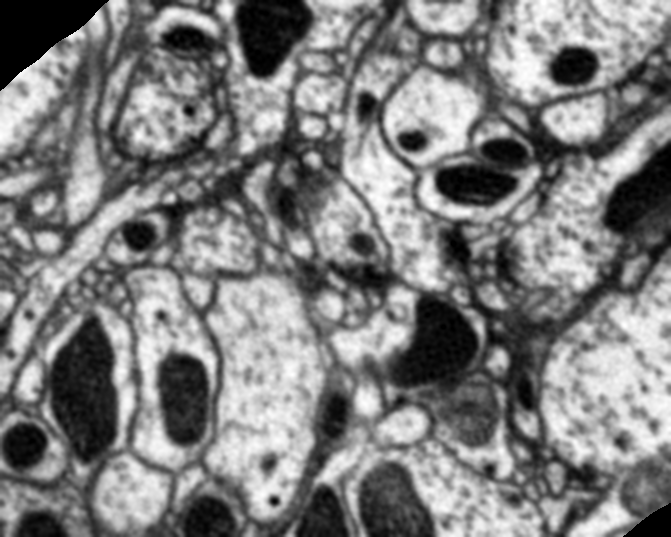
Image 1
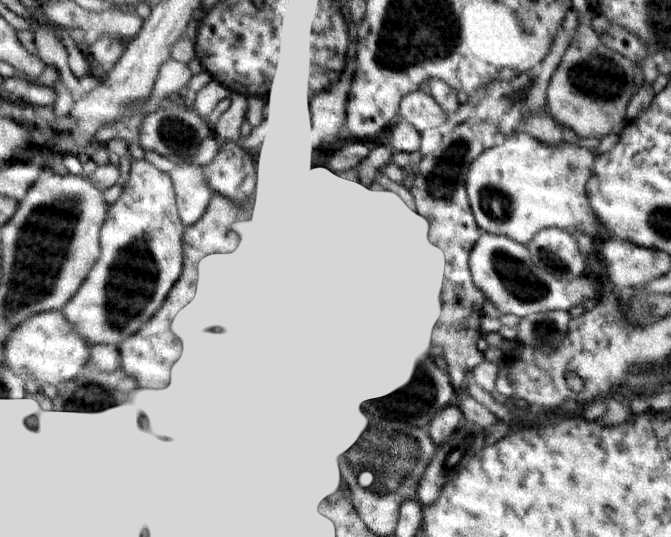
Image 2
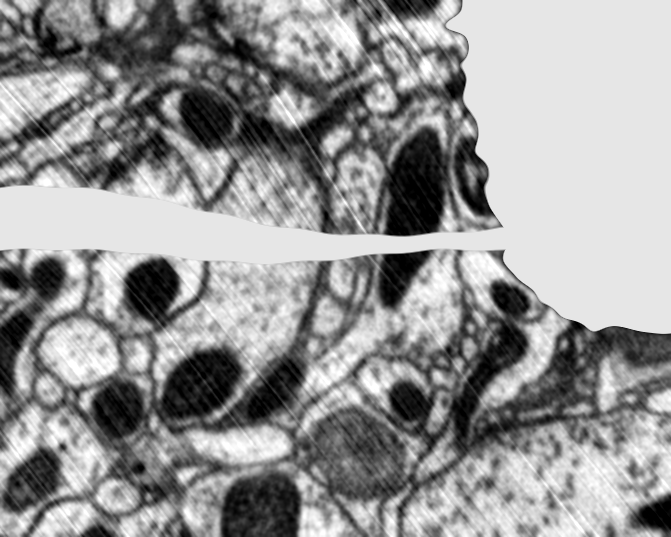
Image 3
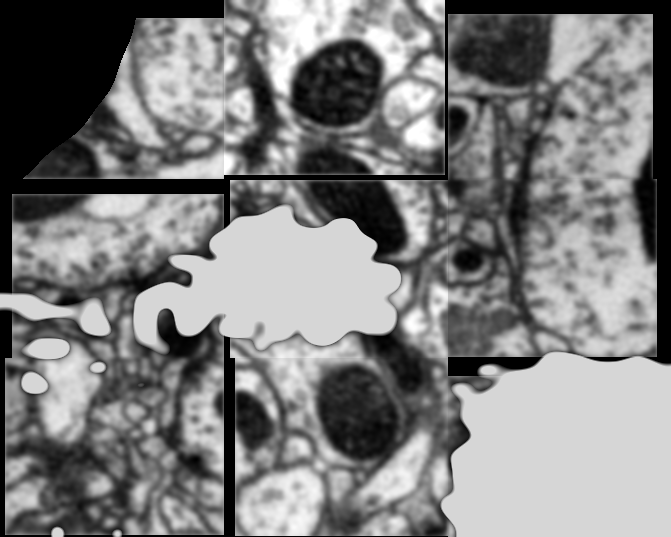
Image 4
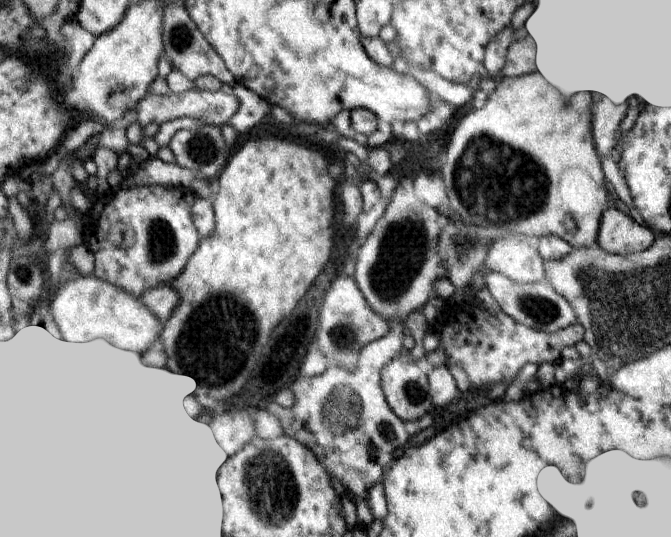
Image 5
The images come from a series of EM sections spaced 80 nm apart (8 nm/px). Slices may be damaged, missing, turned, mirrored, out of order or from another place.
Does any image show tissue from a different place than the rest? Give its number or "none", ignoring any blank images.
none

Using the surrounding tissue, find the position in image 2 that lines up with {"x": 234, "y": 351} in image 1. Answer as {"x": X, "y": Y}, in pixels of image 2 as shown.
{"x": 191, "y": 282}

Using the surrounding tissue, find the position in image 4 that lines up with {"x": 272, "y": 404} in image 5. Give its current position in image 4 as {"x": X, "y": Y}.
{"x": 434, "y": 388}

